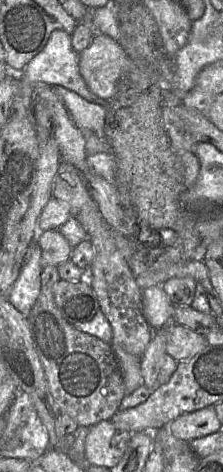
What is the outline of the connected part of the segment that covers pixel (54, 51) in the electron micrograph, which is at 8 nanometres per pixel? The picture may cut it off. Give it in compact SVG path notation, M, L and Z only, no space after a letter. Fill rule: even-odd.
M56 29L51 32L43 49L28 62L22 72L18 73L18 77L23 83L60 85L90 102L105 108L108 106L108 100L96 96L85 83L79 71L79 54L72 47L71 35L63 30Z

